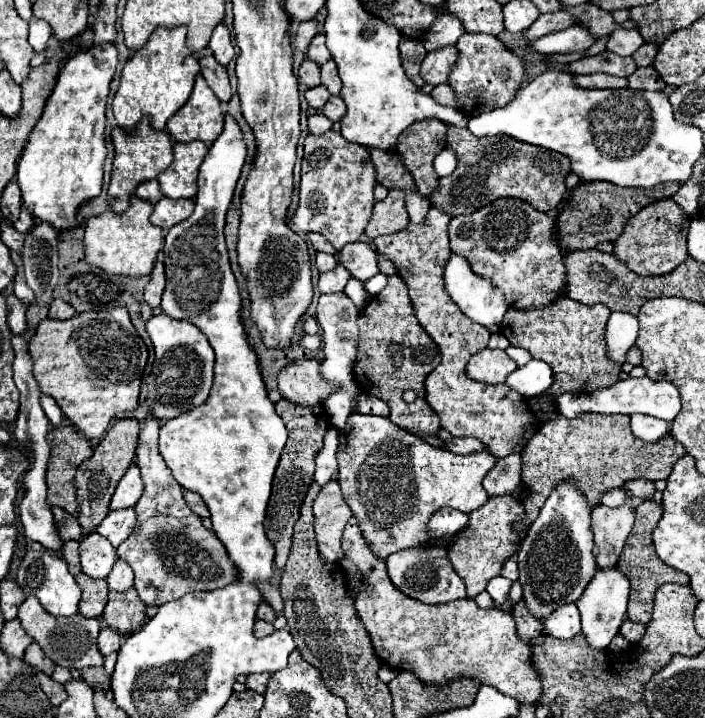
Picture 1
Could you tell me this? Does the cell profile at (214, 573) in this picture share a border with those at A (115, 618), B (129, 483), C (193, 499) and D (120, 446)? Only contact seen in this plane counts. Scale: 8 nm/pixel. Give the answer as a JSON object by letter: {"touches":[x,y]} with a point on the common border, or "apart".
{"A":{"touches":[138,596]},"B":{"touches":[142,482]},"C":{"touches":[190,507]},"D":{"touches":[137,444]}}

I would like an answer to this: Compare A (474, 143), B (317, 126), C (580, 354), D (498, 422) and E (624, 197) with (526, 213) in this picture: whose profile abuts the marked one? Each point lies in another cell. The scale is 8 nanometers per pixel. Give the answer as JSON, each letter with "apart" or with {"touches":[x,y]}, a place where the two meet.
{"A":{"touches":[502,197]},"B":"apart","C":{"touches":[536,308]},"D":{"touches":[448,235]},"E":{"touches":[558,236]}}

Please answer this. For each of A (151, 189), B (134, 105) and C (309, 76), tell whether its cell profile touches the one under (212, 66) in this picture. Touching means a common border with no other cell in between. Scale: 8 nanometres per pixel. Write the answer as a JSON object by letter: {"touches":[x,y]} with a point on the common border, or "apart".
{"A":"apart","B":{"touches":[199,65]},"C":"apart"}

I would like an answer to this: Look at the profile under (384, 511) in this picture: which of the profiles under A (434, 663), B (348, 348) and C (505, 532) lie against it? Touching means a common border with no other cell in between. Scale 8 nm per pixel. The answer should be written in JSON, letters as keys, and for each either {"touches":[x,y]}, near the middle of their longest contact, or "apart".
{"A":{"touches":[366,538]},"B":{"touches":[347,420]},"C":{"touches":[480,506]}}

